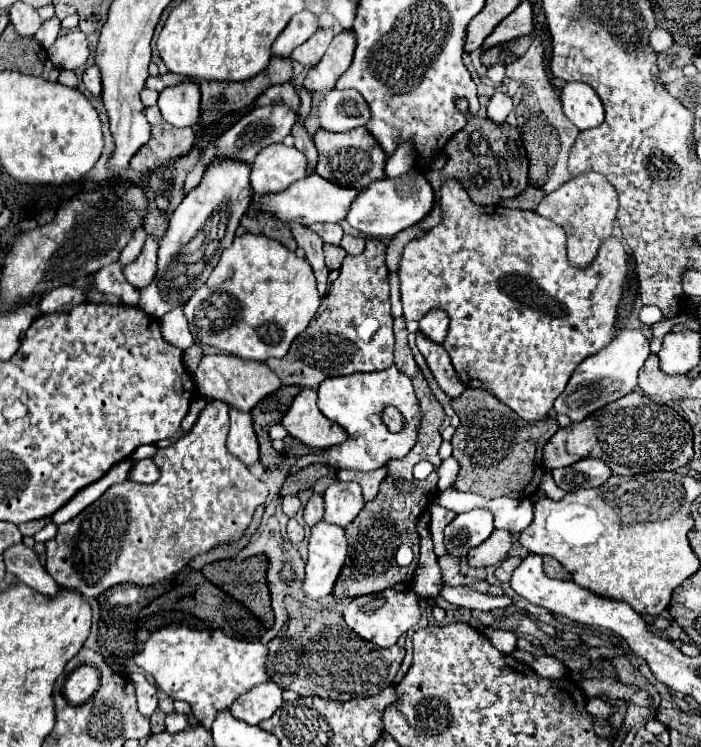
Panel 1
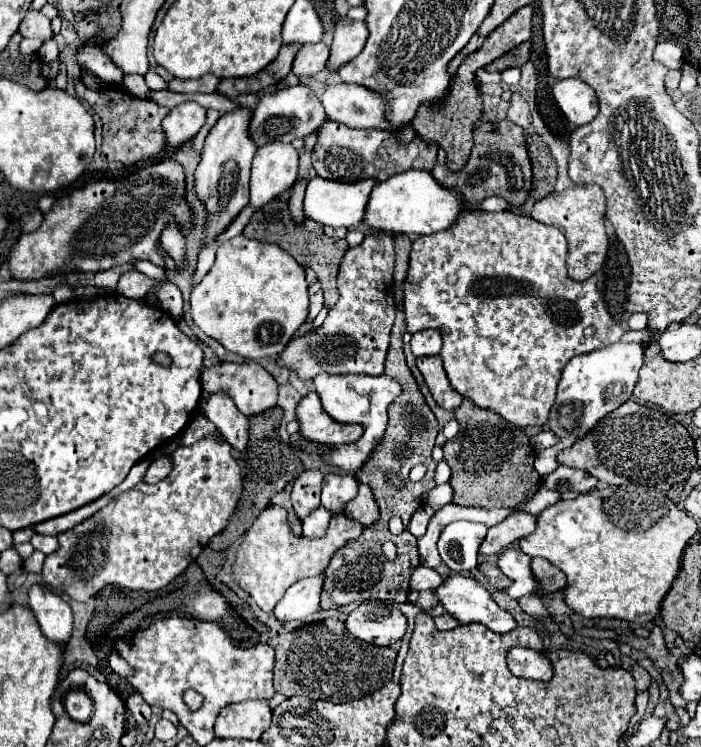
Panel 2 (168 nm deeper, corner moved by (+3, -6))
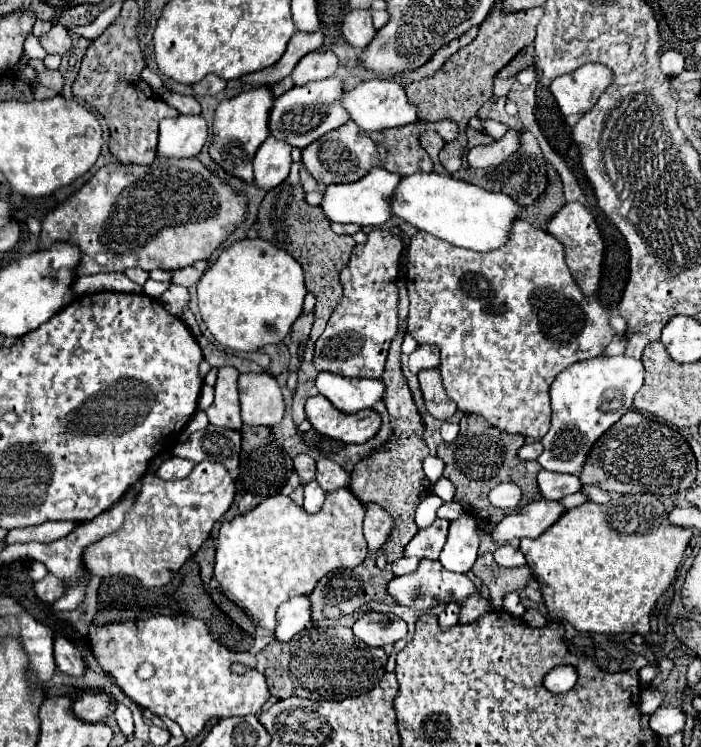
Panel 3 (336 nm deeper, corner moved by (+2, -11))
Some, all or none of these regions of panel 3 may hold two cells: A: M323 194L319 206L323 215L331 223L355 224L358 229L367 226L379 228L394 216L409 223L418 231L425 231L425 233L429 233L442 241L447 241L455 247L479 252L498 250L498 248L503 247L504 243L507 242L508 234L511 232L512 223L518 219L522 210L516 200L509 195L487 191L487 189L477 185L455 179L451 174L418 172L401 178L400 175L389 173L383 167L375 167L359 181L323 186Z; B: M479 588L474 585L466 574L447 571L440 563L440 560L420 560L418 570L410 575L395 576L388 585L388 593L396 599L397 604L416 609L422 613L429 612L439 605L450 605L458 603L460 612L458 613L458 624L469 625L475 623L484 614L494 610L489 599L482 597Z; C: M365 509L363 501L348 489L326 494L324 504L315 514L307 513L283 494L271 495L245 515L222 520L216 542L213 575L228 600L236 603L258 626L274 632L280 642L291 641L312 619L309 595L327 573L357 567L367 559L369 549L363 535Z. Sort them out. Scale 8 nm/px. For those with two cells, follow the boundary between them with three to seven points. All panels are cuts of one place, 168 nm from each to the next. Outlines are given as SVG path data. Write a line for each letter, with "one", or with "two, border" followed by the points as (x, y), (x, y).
A: two, border (401, 178), (391, 193), (390, 211), (392, 215)
B: one
C: two, border (308, 596), (303, 594), (292, 596), (284, 600), (276, 608), (274, 613), (274, 632)

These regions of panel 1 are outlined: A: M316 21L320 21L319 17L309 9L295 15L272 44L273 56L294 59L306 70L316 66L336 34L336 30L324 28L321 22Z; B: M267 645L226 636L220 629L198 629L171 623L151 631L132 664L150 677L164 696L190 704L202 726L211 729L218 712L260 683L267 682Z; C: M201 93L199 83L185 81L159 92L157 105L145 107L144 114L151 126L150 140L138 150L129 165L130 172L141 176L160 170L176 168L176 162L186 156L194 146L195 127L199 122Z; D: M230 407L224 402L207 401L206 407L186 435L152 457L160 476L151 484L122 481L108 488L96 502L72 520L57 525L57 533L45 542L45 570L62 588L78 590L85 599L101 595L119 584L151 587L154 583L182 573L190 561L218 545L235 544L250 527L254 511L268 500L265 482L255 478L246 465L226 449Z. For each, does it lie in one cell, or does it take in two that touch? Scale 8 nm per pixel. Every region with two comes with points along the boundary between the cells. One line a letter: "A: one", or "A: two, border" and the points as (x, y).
A: two, border (321, 25), (293, 50), (291, 58)
B: one
C: two, border (157, 105), (161, 116), (168, 122), (176, 126), (191, 126), (193, 128)
D: one

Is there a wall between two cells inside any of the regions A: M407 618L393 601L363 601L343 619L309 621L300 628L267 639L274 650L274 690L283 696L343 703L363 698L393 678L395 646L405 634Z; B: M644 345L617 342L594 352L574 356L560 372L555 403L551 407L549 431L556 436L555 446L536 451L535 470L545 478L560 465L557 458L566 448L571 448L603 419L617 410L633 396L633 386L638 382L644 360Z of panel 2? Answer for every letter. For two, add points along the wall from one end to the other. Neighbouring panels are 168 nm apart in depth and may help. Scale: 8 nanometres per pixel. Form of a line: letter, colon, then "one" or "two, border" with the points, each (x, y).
A: two, border (344, 620), (344, 625), (362, 641), (392, 647)
B: one

